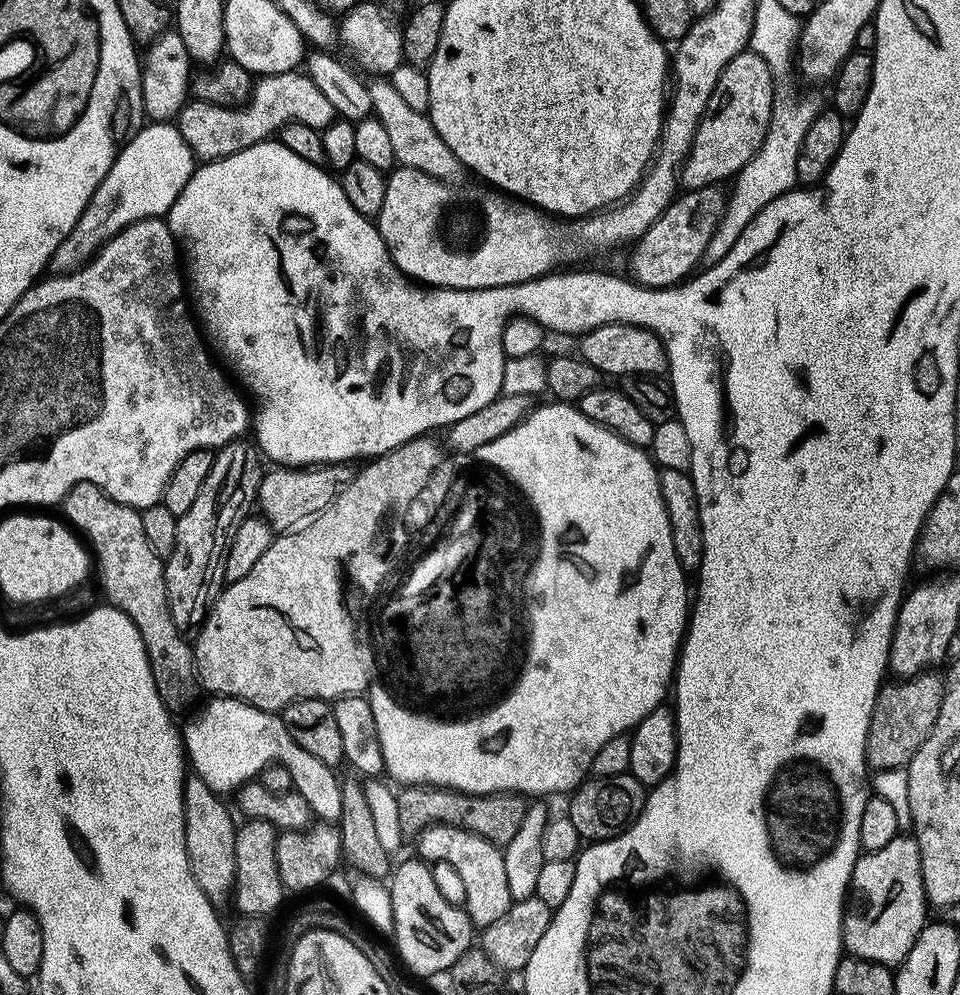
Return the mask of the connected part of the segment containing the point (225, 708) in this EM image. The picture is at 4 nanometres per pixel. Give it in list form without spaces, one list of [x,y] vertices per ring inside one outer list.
[[[229,696],[211,697],[209,703],[203,708],[201,713],[193,711],[188,722],[181,729],[181,739],[184,741],[185,755],[189,765],[194,765],[193,771],[202,781],[208,784],[209,788],[219,794],[225,792],[233,793],[241,785],[251,783],[265,767],[271,763],[284,765],[293,780],[293,789],[302,794],[302,798],[307,800],[313,815],[317,819],[327,823],[339,821],[342,812],[341,781],[336,778],[336,772],[326,766],[324,762],[315,758],[314,754],[307,753],[298,746],[290,737],[289,730],[286,729],[283,717],[279,713],[272,713],[258,710],[257,707],[250,706],[240,699],[232,699]]]

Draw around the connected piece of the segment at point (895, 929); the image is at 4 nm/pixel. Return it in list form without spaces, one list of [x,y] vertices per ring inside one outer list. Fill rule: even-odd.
[[[904,835],[886,842],[882,850],[864,852],[852,871],[844,913],[844,946],[857,960],[899,966],[929,919],[918,842],[915,835]]]

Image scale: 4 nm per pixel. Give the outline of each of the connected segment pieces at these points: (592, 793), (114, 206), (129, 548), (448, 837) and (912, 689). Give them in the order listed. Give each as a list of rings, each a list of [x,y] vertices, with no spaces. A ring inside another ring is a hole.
[[[630,774],[614,778],[588,778],[580,787],[571,793],[572,801],[568,804],[566,819],[574,822],[574,830],[578,830],[581,841],[612,840],[622,833],[642,814],[645,802],[648,801],[646,785],[638,782]]]
[[[148,122],[135,135],[136,137],[132,141],[129,139],[117,151],[112,169],[106,174],[106,178],[102,178],[102,182],[98,186],[98,190],[92,195],[92,201],[86,206],[82,218],[78,218],[74,230],[60,243],[58,250],[53,254],[52,264],[57,273],[67,274],[79,270],[83,264],[87,264],[99,252],[106,241],[117,236],[126,226],[139,220],[155,220],[167,217],[178,198],[178,194],[182,194],[186,182],[196,171],[198,161],[193,156],[190,146],[186,146],[180,129],[176,127],[175,123]]]
[[[82,482],[70,489],[62,501],[63,508],[65,516],[63,519],[69,525],[79,529],[82,536],[82,531],[84,531],[83,539],[87,541],[90,548],[90,543],[92,543],[94,564],[95,567],[96,564],[100,567],[100,584],[104,587],[105,594],[108,595],[107,603],[111,607],[117,608],[122,614],[126,614],[126,618],[130,618],[130,622],[134,622],[134,626],[142,638],[142,646],[146,646],[146,658],[150,662],[150,670],[154,674],[154,686],[158,686],[158,694],[162,698],[162,702],[173,714],[184,711],[187,713],[193,707],[191,704],[199,696],[202,696],[200,680],[196,676],[196,653],[189,637],[181,634],[178,626],[174,626],[174,618],[170,614],[170,606],[166,598],[164,560],[158,554],[154,554],[154,550],[150,550],[150,542],[146,542],[140,512],[122,502],[114,502],[114,498],[110,498],[101,488],[90,482]]]
[[[433,824],[431,828],[425,828],[415,844],[420,851],[417,852],[419,859],[425,862],[437,860],[440,864],[449,864],[456,871],[456,876],[464,887],[462,907],[477,929],[483,930],[498,922],[506,910],[510,910],[514,894],[510,890],[510,882],[506,882],[504,853],[495,844],[478,834],[449,824]]]
[[[924,673],[920,676],[900,678],[896,684],[885,683],[879,694],[876,696],[876,704],[872,708],[872,721],[868,727],[868,767],[880,772],[887,768],[903,769],[908,761],[912,760],[913,754],[918,750],[918,746],[924,742],[934,722],[937,720],[938,710],[941,708],[941,700],[944,697],[944,683],[937,673]]]

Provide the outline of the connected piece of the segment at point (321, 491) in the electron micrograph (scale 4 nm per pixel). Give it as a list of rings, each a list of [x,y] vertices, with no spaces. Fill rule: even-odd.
[[[348,462],[318,464],[303,468],[273,467],[265,471],[264,477],[260,479],[256,495],[259,515],[264,517],[273,533],[283,534],[293,531],[322,510],[326,510],[326,506],[330,506],[330,502],[334,502],[334,498],[338,498],[342,489],[352,481],[353,475],[353,465]]]

